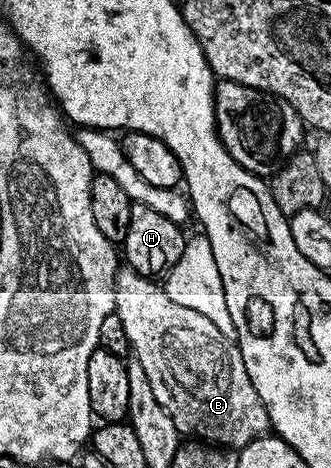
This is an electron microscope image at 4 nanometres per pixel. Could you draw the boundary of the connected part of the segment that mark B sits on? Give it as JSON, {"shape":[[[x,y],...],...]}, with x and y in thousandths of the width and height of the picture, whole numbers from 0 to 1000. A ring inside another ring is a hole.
{"shape":[[[387,573],[356,575],[353,581],[347,669],[360,684],[372,684],[399,763],[432,778],[432,795],[444,795],[444,812],[456,812],[456,838],[468,838],[468,855],[480,855],[517,889],[538,927],[586,927],[586,938],[668,957],[725,957],[792,934],[816,917],[813,882],[795,855],[782,855],[782,838],[770,838],[770,821],[758,821],[746,803],[713,729],[674,718],[674,709],[662,709],[625,675],[601,675],[601,667],[553,658],[553,650],[529,650],[529,641],[505,632],[495,609]]]}

